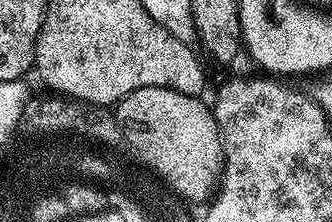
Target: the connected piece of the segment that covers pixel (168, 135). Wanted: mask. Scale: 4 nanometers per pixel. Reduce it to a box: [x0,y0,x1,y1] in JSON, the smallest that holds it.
[117,87,222,203]

